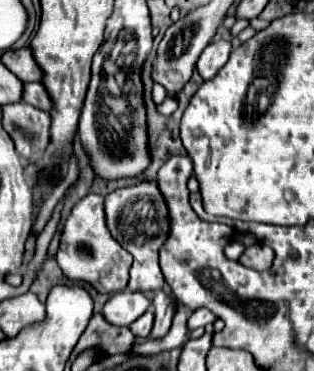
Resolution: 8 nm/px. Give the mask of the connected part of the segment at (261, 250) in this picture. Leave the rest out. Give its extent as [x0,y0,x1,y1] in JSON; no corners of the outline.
[238,243,274,271]

